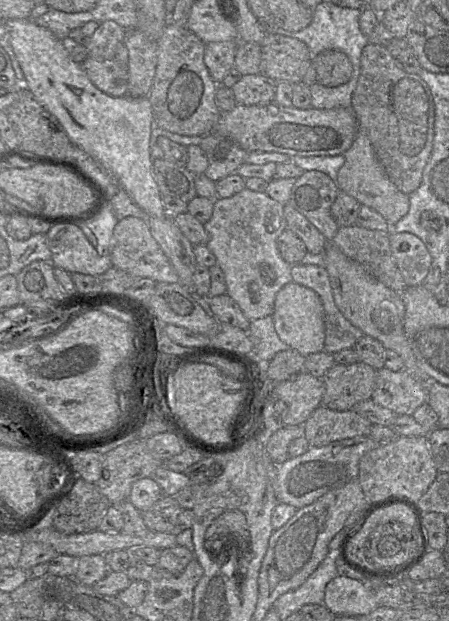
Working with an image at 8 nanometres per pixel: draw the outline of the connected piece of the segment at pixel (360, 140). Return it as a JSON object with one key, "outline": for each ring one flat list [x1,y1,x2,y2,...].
{"outline":[[358,128,351,147,344,153,345,162,337,174,340,191,355,198,361,205,368,206,381,214,390,226,394,226,409,211,409,195,400,191,390,180,380,164,373,146,360,128]]}

